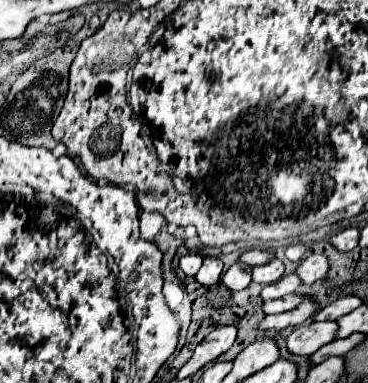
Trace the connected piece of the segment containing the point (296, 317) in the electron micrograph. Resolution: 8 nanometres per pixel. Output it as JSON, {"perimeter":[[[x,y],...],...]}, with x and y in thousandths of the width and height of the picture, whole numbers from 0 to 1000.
{"perimeter":[[[834,781],[791,812],[753,817],[753,822],[726,822],[720,838],[709,843],[709,854],[715,859],[753,859],[753,864],[807,854],[807,849],[829,843],[840,828],[851,828],[851,817],[861,817],[861,807],[867,807],[867,786],[861,781]]]}

